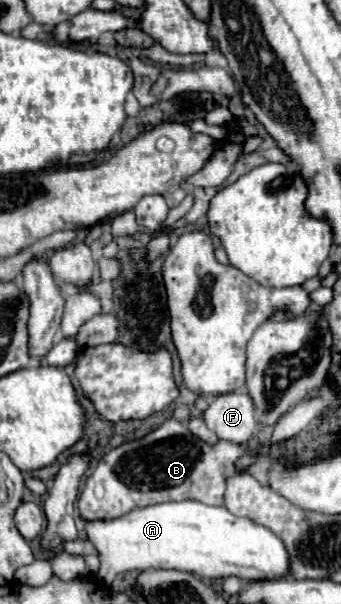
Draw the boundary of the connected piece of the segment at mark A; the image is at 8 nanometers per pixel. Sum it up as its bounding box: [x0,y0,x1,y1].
[86,501,290,585]

